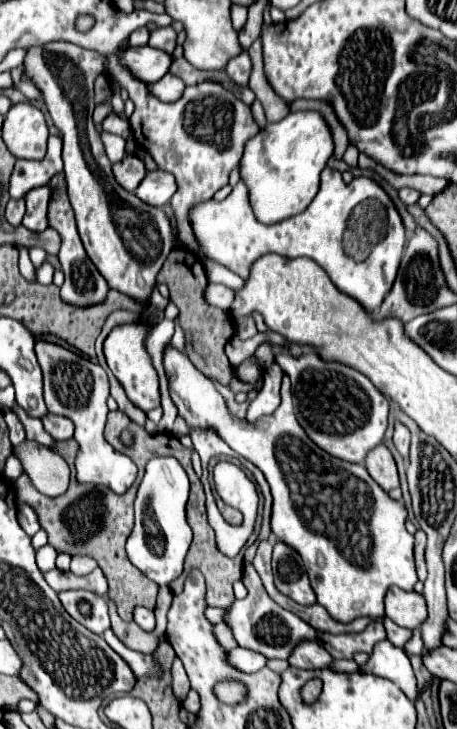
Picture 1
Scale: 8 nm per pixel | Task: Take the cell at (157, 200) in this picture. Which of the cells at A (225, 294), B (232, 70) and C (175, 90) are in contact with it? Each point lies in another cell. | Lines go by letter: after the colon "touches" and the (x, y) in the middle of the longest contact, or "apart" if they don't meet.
A: apart
B: apart
C: apart

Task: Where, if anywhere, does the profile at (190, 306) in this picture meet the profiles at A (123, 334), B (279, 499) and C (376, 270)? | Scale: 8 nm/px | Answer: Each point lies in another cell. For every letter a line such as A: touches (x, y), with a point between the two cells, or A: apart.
A: apart
B: touches (198, 369)
C: touches (197, 256)

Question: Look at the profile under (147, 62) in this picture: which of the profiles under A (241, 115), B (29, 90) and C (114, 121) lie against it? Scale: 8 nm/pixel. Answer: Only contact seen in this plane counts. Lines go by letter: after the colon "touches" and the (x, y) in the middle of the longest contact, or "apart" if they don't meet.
A: touches (130, 71)
B: apart
C: apart

